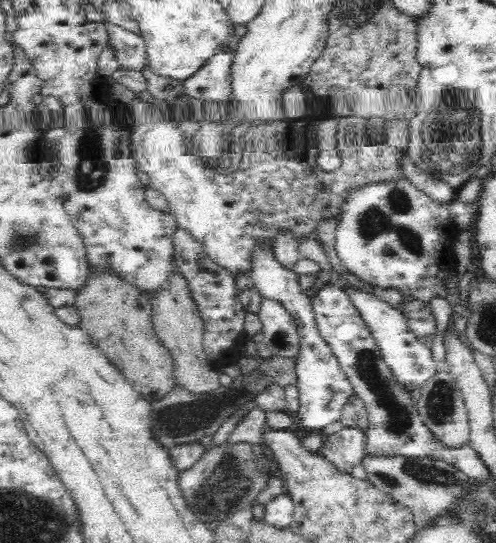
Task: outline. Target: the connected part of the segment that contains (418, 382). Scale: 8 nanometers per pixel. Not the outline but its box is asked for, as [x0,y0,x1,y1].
[346,290,437,392]

